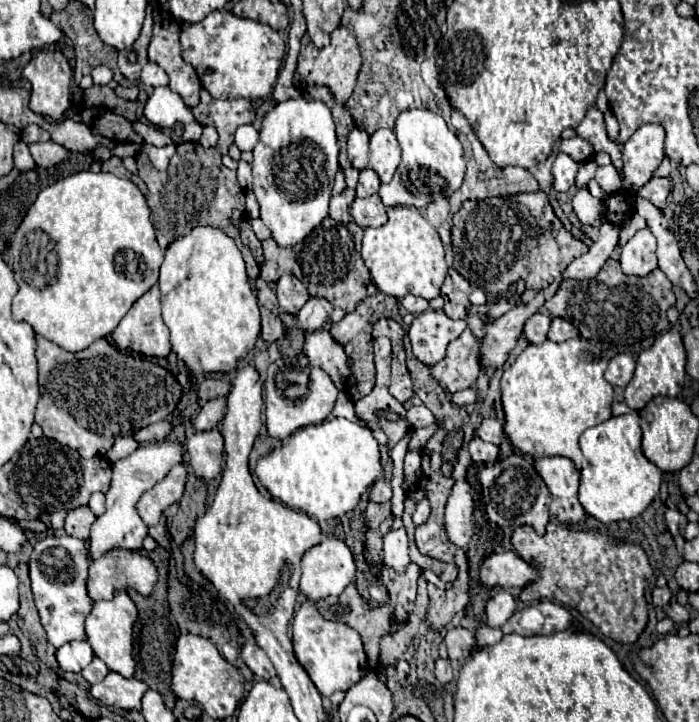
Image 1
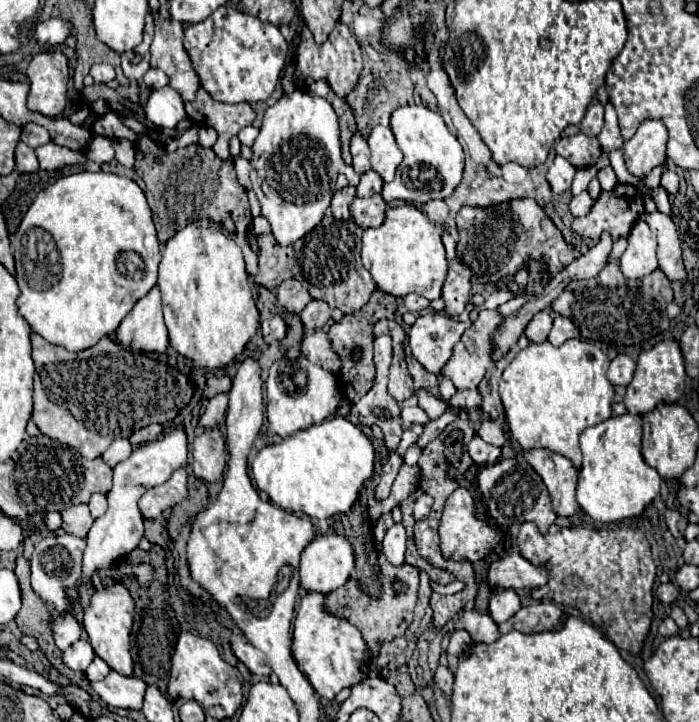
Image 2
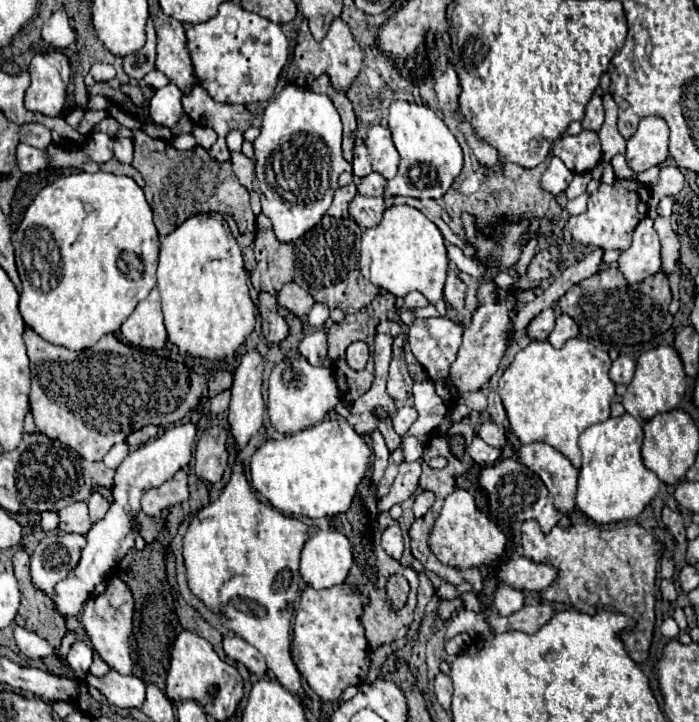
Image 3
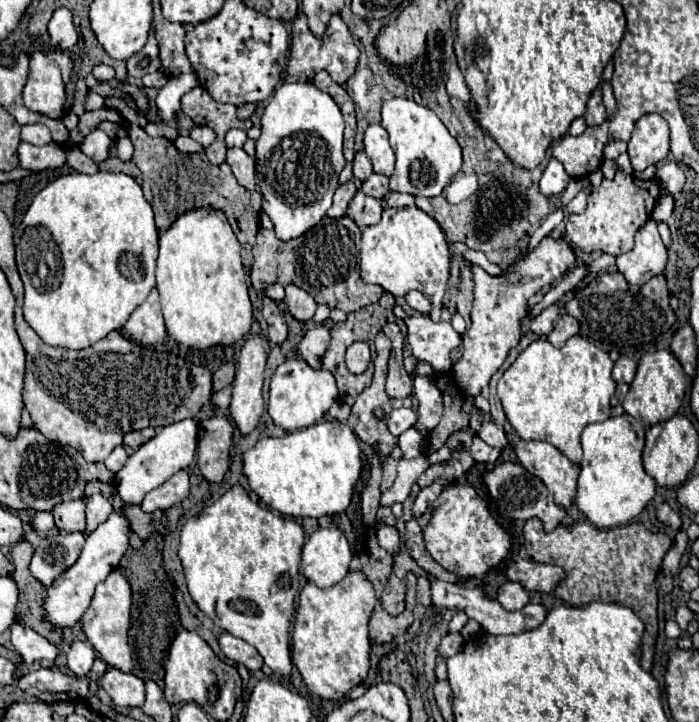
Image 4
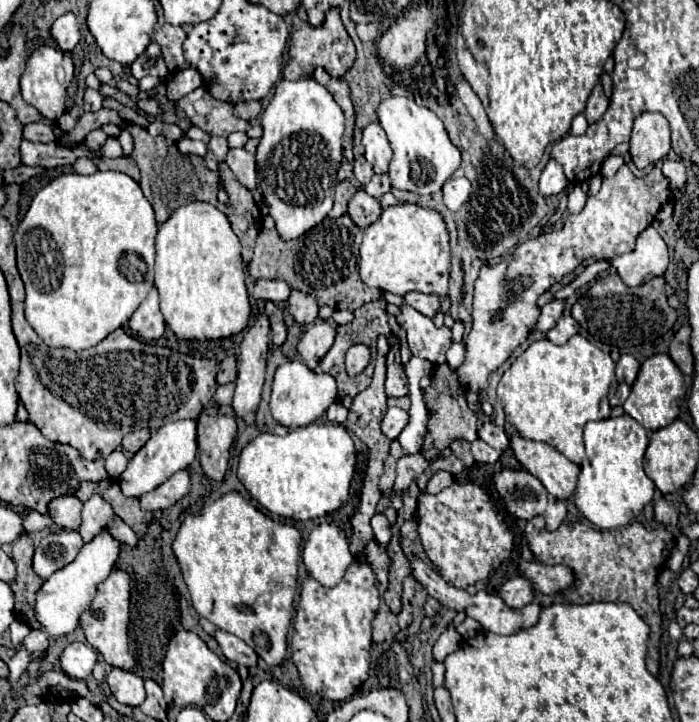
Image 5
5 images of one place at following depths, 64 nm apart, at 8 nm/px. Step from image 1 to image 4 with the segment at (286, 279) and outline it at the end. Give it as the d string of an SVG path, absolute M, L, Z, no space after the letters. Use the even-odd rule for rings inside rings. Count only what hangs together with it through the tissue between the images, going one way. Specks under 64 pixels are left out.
M288 284L288 286L286 286L284 302L286 302L286 306L288 306L288 312L290 312L296 320L300 320L300 322L312 320L312 316L314 316L314 312L316 312L316 306L318 306L316 300L314 300L308 292L304 292L302 288L296 288L294 284Z

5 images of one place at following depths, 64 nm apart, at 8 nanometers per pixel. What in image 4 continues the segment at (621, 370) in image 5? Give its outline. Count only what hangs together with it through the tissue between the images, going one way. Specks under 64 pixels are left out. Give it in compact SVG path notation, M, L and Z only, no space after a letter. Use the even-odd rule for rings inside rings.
M620 356L620 358L616 360L616 364L614 364L612 378L614 378L616 382L626 382L626 384L630 384L632 378L634 378L634 374L636 374L636 362L630 360L628 356Z

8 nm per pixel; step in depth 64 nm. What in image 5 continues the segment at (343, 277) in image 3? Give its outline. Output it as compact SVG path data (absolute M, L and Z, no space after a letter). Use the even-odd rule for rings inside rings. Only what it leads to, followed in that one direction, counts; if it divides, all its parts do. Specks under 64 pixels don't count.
M348 214L332 220L324 218L310 232L296 240L282 240L276 230L260 230L254 246L254 258L248 264L250 276L254 280L284 280L290 288L306 292L316 298L322 306L332 306L336 310L354 312L366 302L378 300L382 296L380 288L370 288L360 280L358 274L358 248L362 242L362 230L350 220Z

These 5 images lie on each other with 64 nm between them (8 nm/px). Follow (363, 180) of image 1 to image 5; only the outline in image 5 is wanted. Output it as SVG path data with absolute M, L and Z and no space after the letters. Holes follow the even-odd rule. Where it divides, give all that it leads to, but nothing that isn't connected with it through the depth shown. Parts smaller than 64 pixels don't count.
M374 174L372 180L364 186L364 190L366 190L370 196L374 196L374 198L380 198L382 194L390 192L392 186L390 186L390 178L388 178L388 174L380 174L380 176Z

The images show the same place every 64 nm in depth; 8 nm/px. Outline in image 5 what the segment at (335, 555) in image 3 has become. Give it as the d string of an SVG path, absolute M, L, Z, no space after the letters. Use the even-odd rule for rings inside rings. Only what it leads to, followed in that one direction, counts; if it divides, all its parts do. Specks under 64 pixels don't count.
M336 524L316 526L304 544L302 562L316 582L326 588L336 586L354 562L344 530Z

